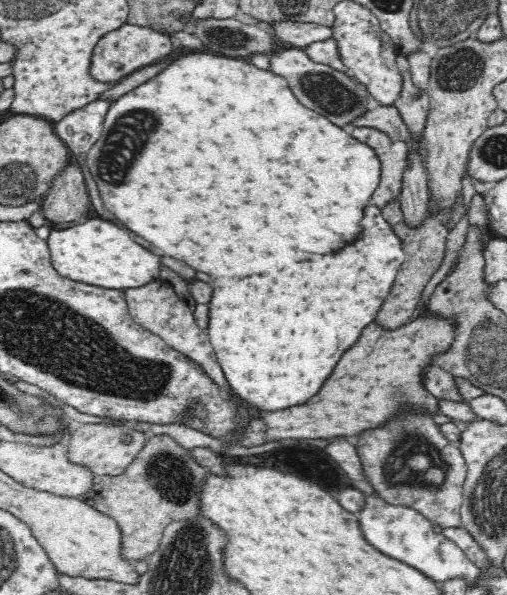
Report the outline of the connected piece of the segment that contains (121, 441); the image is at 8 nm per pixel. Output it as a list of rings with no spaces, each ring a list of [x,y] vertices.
[[[85,424],[73,432],[66,443],[66,457],[71,464],[84,466],[93,477],[117,477],[124,474],[134,458],[143,450],[149,438],[131,427],[117,425]]]

